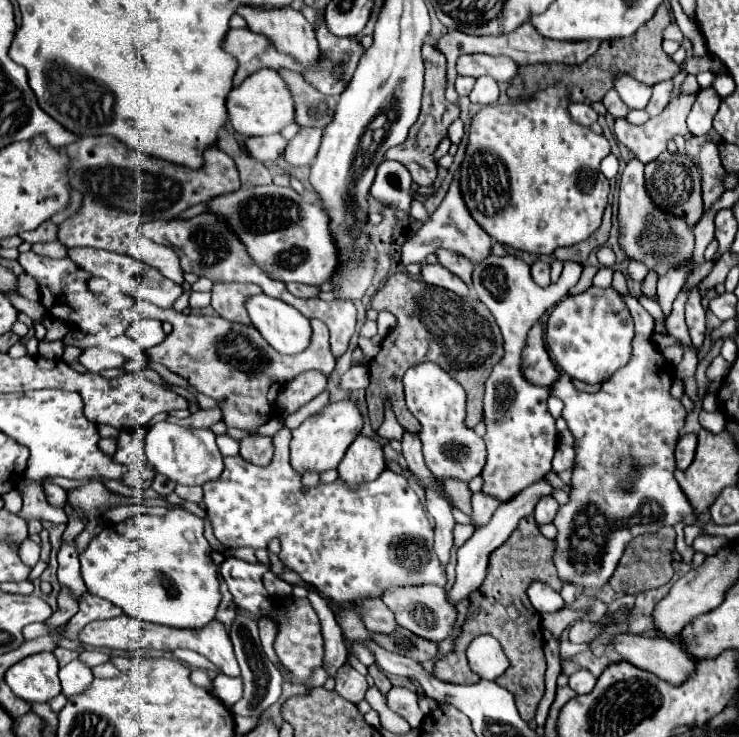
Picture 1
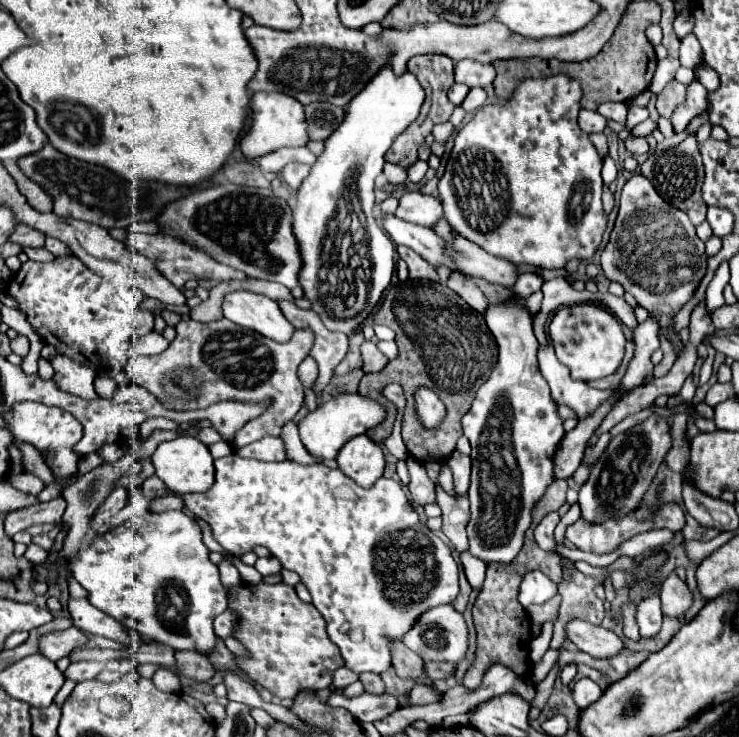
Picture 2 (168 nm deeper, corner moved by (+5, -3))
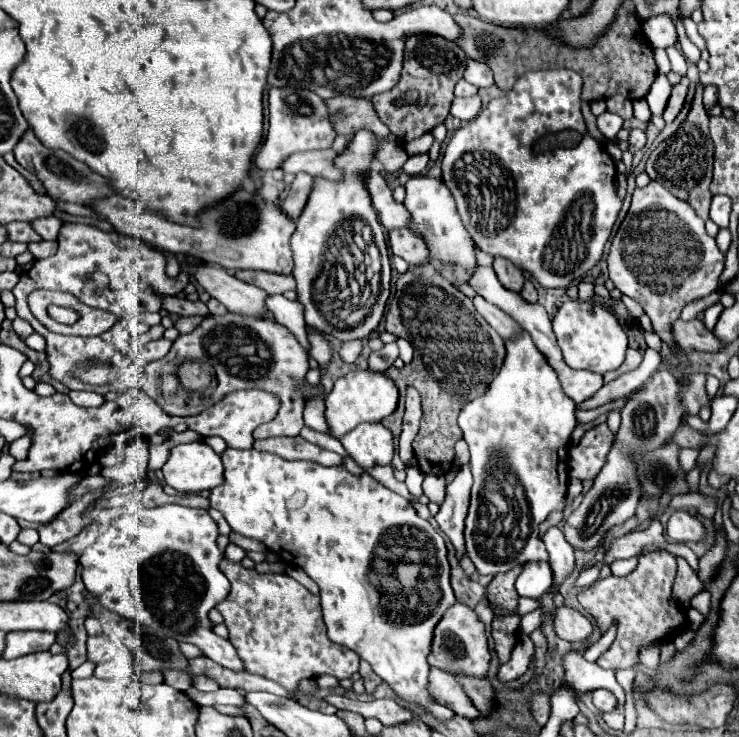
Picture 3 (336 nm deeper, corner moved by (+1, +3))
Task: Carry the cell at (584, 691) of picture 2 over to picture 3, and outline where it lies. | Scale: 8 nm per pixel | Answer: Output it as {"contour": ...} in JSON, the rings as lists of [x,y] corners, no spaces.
{"contour":[[[596,690],[592,692],[594,696],[594,706],[600,710],[600,712],[612,712],[614,706],[616,706],[616,696],[608,690]]]}

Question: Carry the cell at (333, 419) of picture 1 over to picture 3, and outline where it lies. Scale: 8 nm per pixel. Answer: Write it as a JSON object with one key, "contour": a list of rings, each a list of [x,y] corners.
{"contour":[[[352,370],[334,382],[334,390],[326,396],[328,434],[334,438],[342,438],[358,424],[382,422],[396,410],[396,402],[398,402],[398,388],[388,376],[368,370]]]}

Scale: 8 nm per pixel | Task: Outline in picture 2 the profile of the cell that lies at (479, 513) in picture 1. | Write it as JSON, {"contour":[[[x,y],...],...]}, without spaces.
{"contour":[[[436,486],[436,504],[442,508],[442,532],[450,538],[458,552],[468,550],[466,524],[470,520],[468,498],[452,498],[440,486]]]}

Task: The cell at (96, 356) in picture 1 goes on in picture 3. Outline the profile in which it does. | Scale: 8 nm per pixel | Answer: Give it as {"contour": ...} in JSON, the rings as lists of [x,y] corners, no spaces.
{"contour":[[[70,390],[70,400],[78,406],[86,406],[86,408],[92,408],[92,406],[100,406],[104,404],[104,396],[102,394],[96,394],[96,392],[78,392],[78,390]]]}

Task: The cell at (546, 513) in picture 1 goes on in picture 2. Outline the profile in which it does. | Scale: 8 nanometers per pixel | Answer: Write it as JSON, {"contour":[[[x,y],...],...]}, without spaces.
{"contour":[[[552,512],[548,514],[534,530],[534,538],[538,542],[538,546],[546,552],[556,552],[556,540],[554,540],[554,528],[558,526],[560,522],[560,516],[558,512]]]}

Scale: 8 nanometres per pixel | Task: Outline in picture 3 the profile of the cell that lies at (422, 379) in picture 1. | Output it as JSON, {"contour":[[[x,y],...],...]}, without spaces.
{"contour":[[[462,466],[454,480],[446,488],[446,500],[440,506],[440,512],[436,514],[436,522],[440,530],[450,538],[450,542],[456,548],[458,558],[464,552],[464,518],[468,512],[470,502],[470,486],[472,486],[472,472],[470,466]]]}

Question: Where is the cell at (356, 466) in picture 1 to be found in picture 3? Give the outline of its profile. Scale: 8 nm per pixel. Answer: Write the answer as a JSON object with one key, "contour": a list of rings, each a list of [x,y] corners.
{"contour":[[[380,422],[376,424],[360,424],[352,432],[340,438],[348,456],[362,468],[386,466],[394,456],[394,436]]]}

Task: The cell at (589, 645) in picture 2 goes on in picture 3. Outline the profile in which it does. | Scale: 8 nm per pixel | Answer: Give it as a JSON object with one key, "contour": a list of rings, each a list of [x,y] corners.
{"contour":[[[562,606],[556,610],[554,630],[560,638],[564,638],[568,642],[584,642],[592,636],[594,624],[584,614],[580,614],[578,610]]]}

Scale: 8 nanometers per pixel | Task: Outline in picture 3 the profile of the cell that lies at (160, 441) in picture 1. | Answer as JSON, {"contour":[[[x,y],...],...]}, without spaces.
{"contour":[[[206,442],[178,444],[162,466],[164,480],[178,492],[212,490],[224,482],[220,456]]]}

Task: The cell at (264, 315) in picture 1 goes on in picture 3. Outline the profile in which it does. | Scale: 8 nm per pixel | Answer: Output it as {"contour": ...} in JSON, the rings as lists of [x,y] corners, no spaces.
{"contour":[[[200,264],[190,270],[198,284],[216,300],[220,300],[230,312],[240,316],[258,316],[262,318],[266,312],[266,292],[252,284],[246,284],[224,268],[210,268],[208,264]]]}

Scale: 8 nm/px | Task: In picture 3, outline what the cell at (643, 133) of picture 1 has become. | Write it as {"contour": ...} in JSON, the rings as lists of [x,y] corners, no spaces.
{"contour":[[[630,130],[628,142],[630,142],[630,152],[636,152],[636,150],[644,148],[644,144],[646,144],[646,132],[644,130]]]}

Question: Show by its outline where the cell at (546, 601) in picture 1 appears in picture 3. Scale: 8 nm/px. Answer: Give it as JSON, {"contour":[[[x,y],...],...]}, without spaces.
{"contour":[[[528,562],[516,580],[516,590],[526,598],[542,598],[552,586],[552,570],[546,562]]]}

